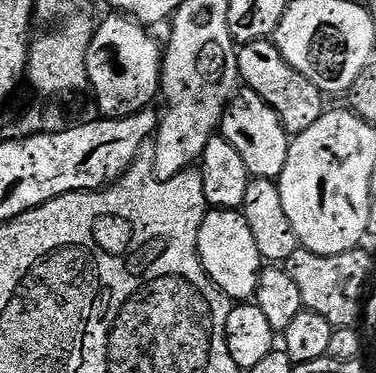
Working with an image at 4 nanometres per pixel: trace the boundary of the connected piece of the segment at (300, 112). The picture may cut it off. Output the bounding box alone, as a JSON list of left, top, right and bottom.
[237,40,326,135]

